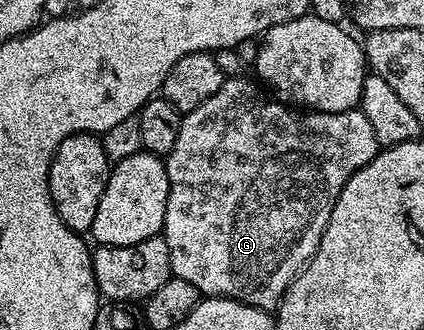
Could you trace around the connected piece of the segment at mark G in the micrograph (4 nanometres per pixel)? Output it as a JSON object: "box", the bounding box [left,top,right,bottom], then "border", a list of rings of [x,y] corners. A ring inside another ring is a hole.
{"box":[161,77,380,312],"border":[[[245,77],[227,78],[226,83],[220,88],[220,92],[216,92],[212,96],[208,96],[208,100],[204,100],[204,104],[200,104],[200,108],[185,111],[182,123],[180,124],[180,136],[176,140],[176,148],[172,148],[170,154],[165,155],[164,161],[166,171],[168,172],[168,208],[164,212],[164,224],[162,225],[161,237],[166,239],[168,244],[168,256],[170,257],[171,275],[180,280],[188,280],[188,284],[192,284],[192,288],[198,290],[199,295],[209,296],[212,298],[231,298],[237,302],[243,302],[249,306],[259,306],[260,309],[270,312],[281,302],[284,292],[290,287],[290,282],[298,275],[299,270],[305,266],[306,261],[316,252],[316,248],[320,244],[320,240],[324,236],[324,228],[328,224],[328,220],[332,216],[332,208],[336,204],[336,200],[340,196],[340,192],[344,188],[344,184],[348,184],[348,180],[360,168],[364,168],[374,159],[374,155],[378,153],[380,147],[376,140],[376,132],[372,132],[372,124],[368,124],[368,116],[362,114],[361,109],[345,110],[344,112],[320,112],[319,110],[306,110],[295,108],[293,105],[287,104],[277,97],[271,96],[269,93],[261,94],[256,87],[250,82],[245,82]]]}

